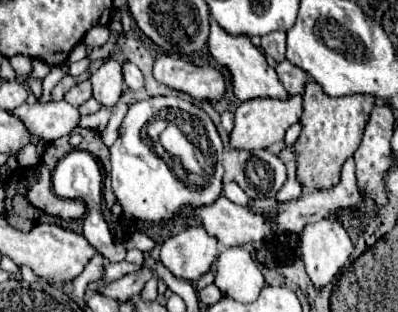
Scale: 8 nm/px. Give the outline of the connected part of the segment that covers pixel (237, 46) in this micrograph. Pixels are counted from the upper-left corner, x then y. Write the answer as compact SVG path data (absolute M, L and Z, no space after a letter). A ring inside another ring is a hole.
M210 20L210 38L208 38L208 50L212 54L212 58L230 72L232 76L232 90L234 90L234 96L240 100L240 102L246 102L246 100L252 100L252 98L280 98L284 100L288 96L288 92L284 90L284 86L280 84L274 68L270 68L266 64L266 58L264 58L264 52L260 48L256 48L252 44L250 38L246 38L246 34L226 34L226 30L222 30L218 26L218 22Z

